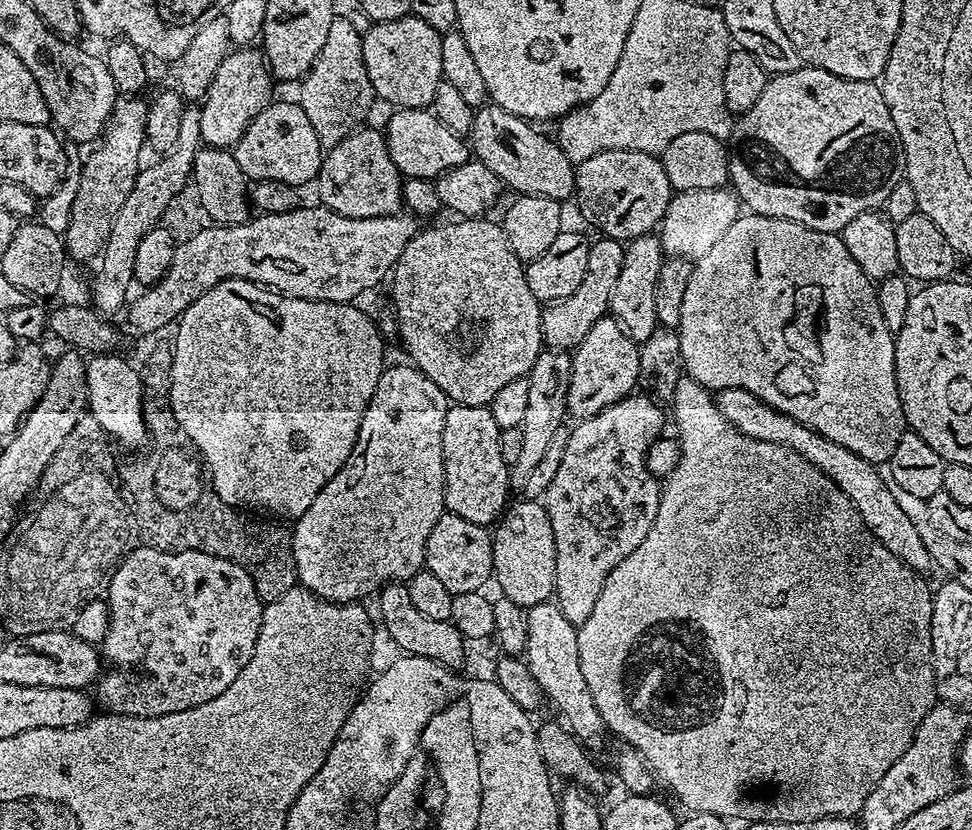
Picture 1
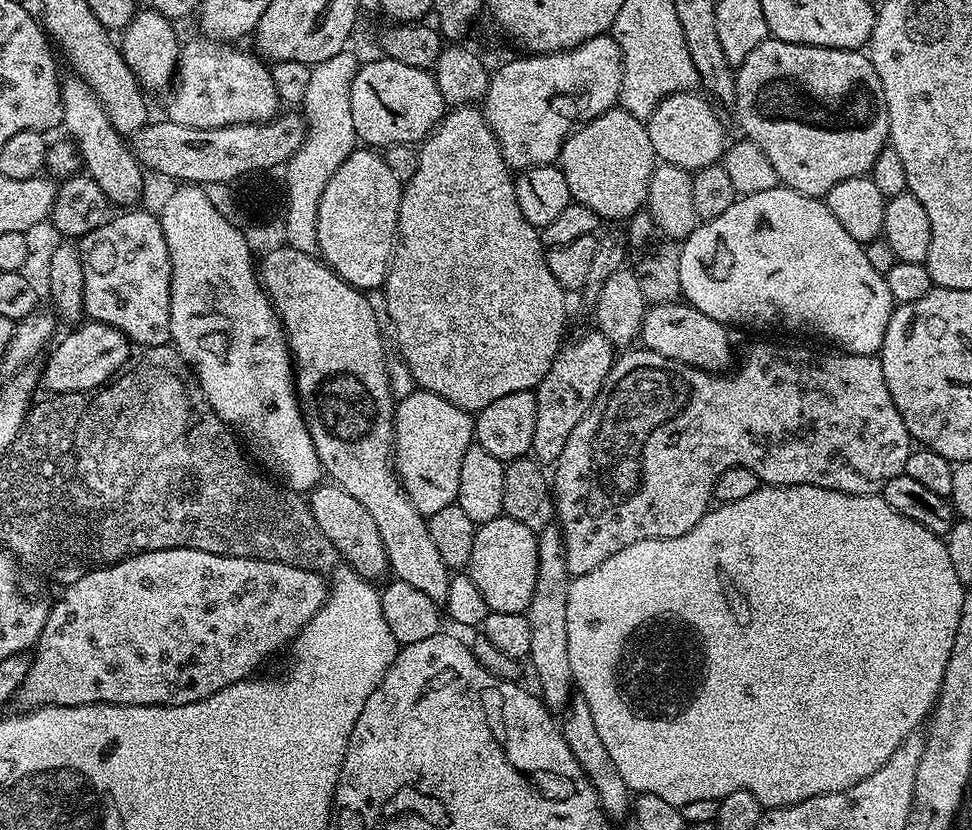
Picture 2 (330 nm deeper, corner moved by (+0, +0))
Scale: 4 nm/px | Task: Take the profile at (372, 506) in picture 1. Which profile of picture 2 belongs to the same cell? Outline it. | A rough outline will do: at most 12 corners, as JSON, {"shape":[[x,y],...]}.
{"shape":[[397,403],[394,467],[424,517],[456,503],[473,413]]}

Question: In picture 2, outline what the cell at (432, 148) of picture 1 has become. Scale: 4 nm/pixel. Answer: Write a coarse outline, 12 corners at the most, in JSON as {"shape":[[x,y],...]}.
{"shape":[[387,58],[350,86],[357,141],[419,145],[444,119],[429,69]]}

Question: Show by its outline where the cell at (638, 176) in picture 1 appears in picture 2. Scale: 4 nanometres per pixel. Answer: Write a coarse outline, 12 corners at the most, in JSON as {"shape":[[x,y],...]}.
{"shape":[[617,106],[565,138],[575,203],[627,222],[657,163],[647,123]]}

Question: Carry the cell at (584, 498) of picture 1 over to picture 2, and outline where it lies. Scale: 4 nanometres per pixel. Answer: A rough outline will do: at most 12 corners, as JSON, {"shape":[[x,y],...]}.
{"shape":[[621,351],[550,476],[569,577],[716,480],[883,493],[879,355]]}

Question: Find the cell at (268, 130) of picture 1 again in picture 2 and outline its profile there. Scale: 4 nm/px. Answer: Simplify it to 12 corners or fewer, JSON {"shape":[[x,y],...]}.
{"shape":[[185,39],[167,119],[260,124],[282,101],[235,43]]}

